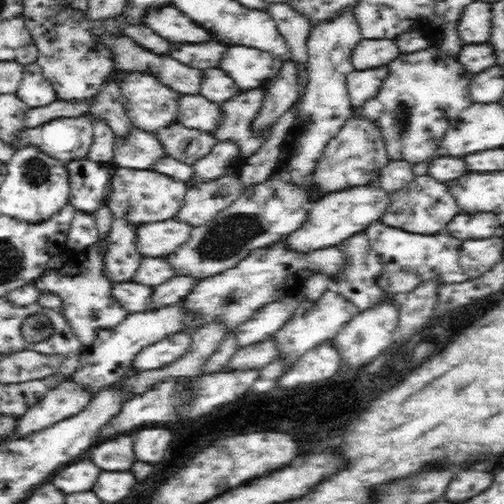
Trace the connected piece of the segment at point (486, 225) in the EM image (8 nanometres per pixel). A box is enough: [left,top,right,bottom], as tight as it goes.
[444,212,500,239]

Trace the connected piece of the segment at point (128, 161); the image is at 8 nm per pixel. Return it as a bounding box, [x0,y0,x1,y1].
[114,128,166,170]

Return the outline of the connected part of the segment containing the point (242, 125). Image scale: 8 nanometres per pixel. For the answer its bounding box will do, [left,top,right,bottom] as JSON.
[214,89,272,160]

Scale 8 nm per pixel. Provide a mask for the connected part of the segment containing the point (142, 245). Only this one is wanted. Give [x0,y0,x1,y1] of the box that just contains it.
[138,219,194,257]

